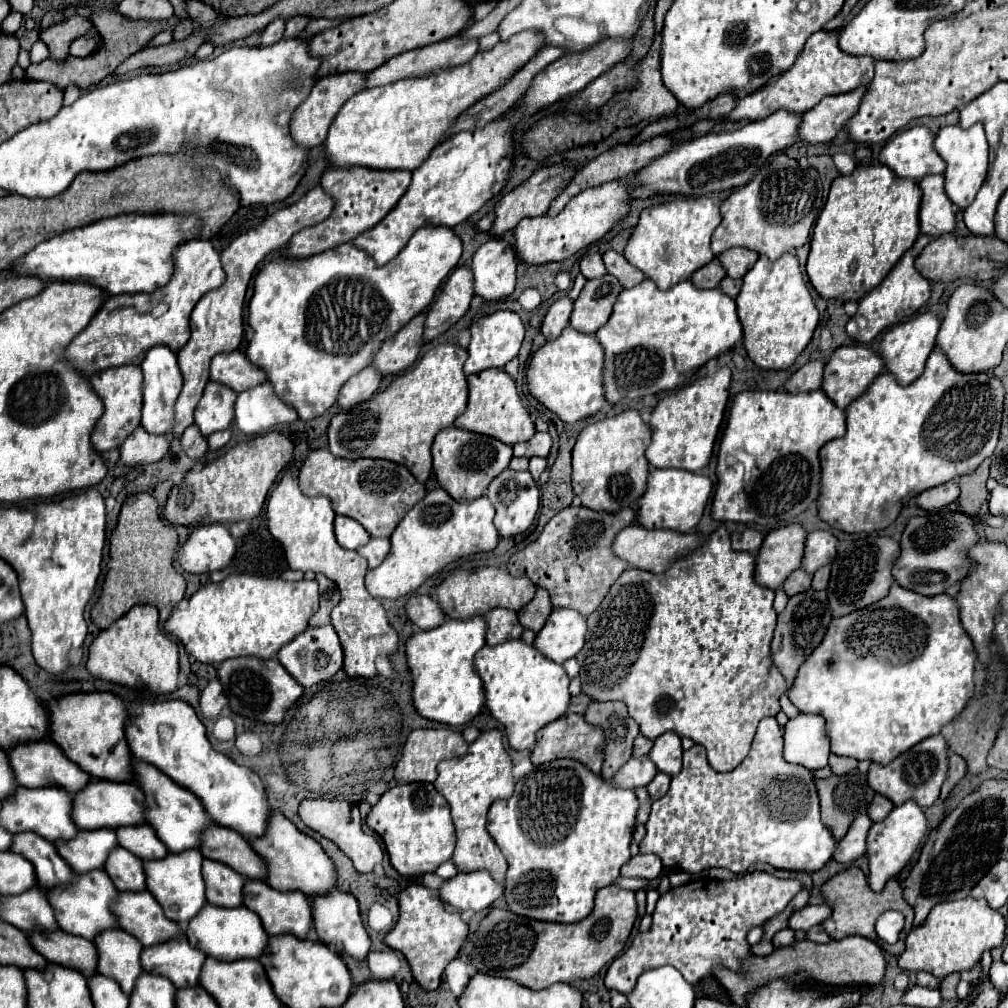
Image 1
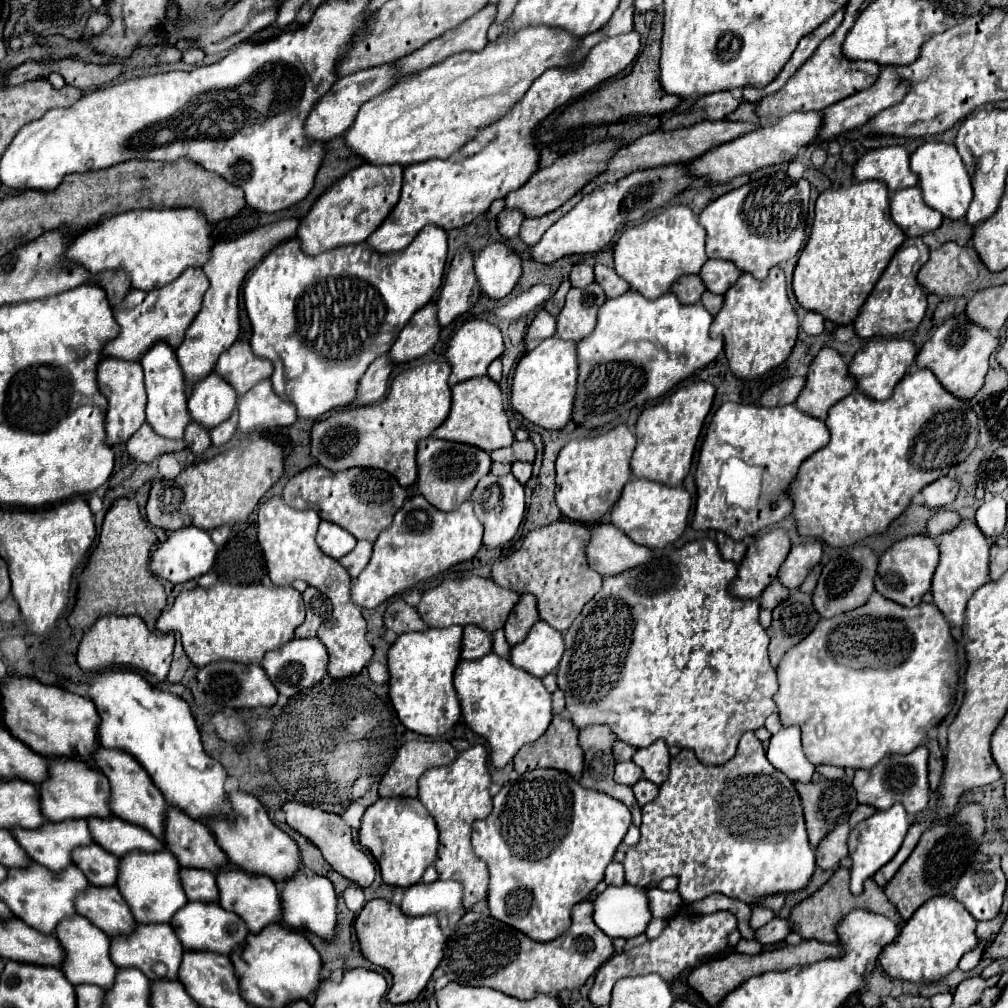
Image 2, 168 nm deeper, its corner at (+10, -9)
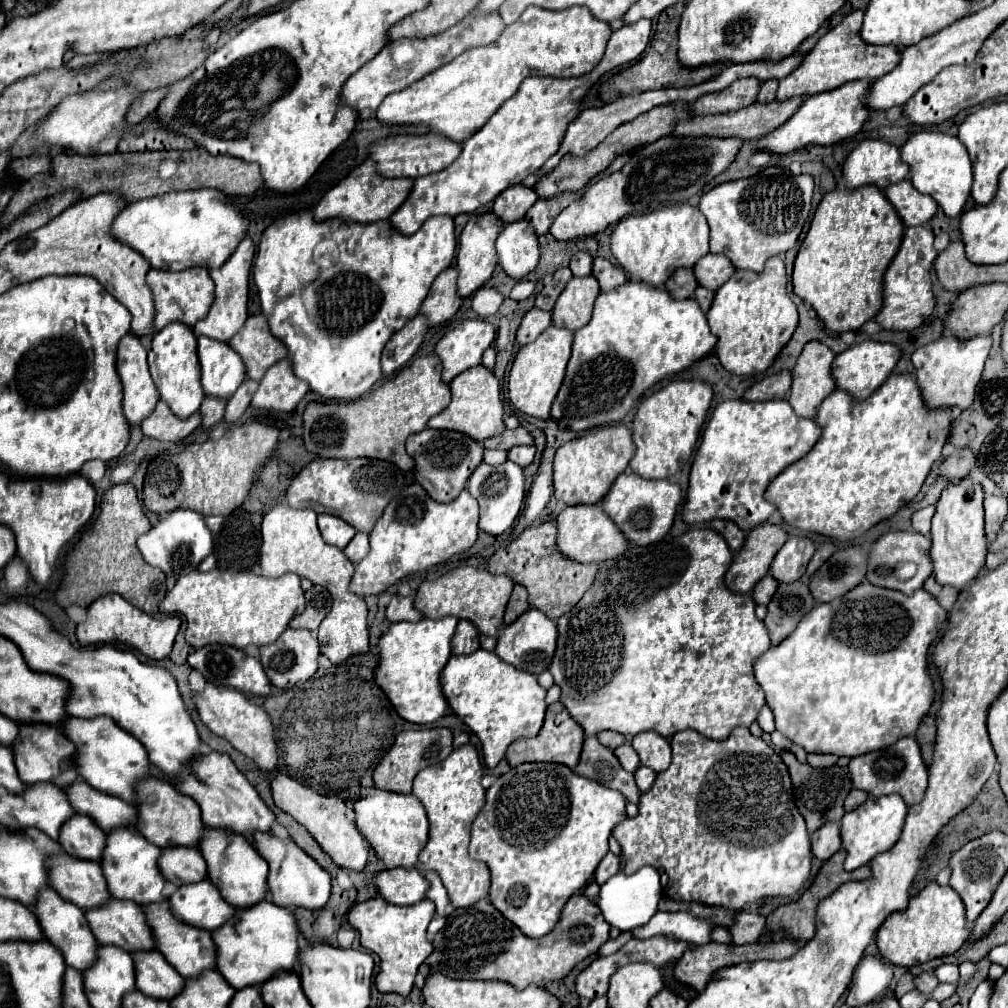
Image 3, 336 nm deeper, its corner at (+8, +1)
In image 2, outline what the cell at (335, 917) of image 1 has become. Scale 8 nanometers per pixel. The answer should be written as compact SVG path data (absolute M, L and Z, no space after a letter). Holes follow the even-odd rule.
M300 872L292 884L284 884L280 898L284 900L284 922L298 930L310 930L312 934L320 936L324 942L334 944L336 942L336 902L338 896L334 892L334 886L328 878L322 876L306 876Z

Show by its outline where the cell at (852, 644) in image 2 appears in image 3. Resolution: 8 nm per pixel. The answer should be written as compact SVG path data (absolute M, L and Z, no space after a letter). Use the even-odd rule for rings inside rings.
M860 582L850 594L826 604L816 604L790 636L770 646L770 650L754 660L754 676L766 694L776 730L792 738L792 742L806 752L848 758L886 748L898 742L898 738L914 736L920 720L934 702L934 686L926 670L926 656L944 622L946 610L924 588L906 596L898 590Z

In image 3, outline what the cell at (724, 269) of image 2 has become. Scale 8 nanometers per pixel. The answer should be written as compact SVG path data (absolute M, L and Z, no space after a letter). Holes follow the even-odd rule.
M706 254L694 266L698 284L708 290L718 290L734 274L732 262L722 254Z

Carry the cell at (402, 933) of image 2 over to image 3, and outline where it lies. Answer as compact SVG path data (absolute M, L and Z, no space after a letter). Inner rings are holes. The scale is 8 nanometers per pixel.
M376 896L362 904L356 904L348 912L348 924L360 932L360 944L380 958L380 970L374 980L378 992L396 992L402 996L410 994L418 966L426 960L428 954L432 954L432 942L428 942L426 936L426 928L432 918L434 902L426 898L412 906L394 906Z

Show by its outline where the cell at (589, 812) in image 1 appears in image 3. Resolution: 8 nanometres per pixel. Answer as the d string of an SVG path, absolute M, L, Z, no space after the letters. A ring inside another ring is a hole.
M520 764L500 776L486 790L486 804L472 824L470 838L470 856L486 862L490 868L490 902L494 908L528 938L548 934L556 926L562 906L588 884L598 862L606 856L614 824L626 818L624 806L626 800L622 794L594 780L586 780L562 764Z

